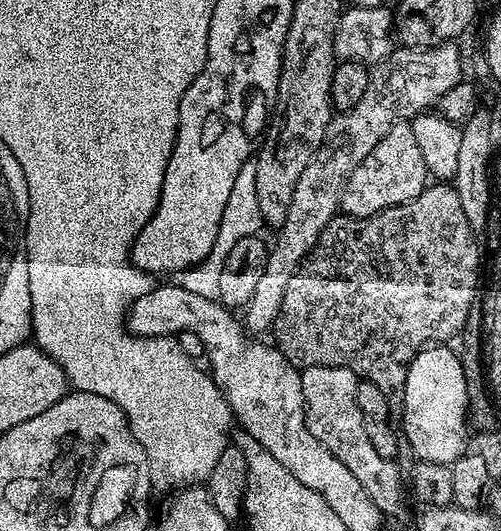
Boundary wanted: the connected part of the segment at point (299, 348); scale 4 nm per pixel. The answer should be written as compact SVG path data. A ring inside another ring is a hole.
M448 183L429 184L414 199L410 199L406 203L395 205L389 209L383 209L369 217L349 217L347 215L337 215L333 217L331 223L322 231L316 245L312 248L312 252L304 258L300 268L297 269L294 276L290 279L290 283L286 283L286 295L282 295L282 307L278 311L276 324L274 326L274 334L276 333L276 341L274 340L275 348L279 349L280 354L282 354L291 365L297 366L301 370L309 369L310 367L346 367L350 371L354 371L357 377L369 381L370 383L374 383L374 387L378 387L378 391L382 391L382 395L386 395L386 403L390 407L390 419L392 420L393 426L403 426L404 392L406 391L406 375L408 374L410 363L419 355L419 353L421 353L421 351L427 349L429 345L433 343L448 343L452 336L462 331L463 324L466 323L468 312L470 312L472 305L477 304L478 289L476 293L476 284L480 281L480 245L476 242L476 239L478 239L478 233L470 227L470 222L466 219L465 212L462 211L461 200L458 199L458 191Z

